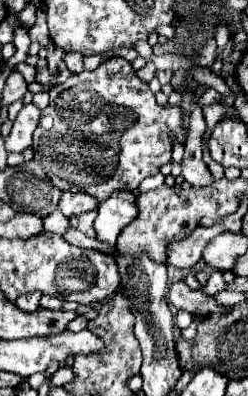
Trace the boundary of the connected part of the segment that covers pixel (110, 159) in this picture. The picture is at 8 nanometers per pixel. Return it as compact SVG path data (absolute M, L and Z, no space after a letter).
M112 58L92 72L72 74L66 82L58 82L50 90L50 104L42 110L40 124L34 130L34 162L46 170L50 182L62 192L86 192L102 202L116 190L136 190L144 178L156 174L162 164L170 162L172 136L180 144L186 140L182 112L178 104L160 106L148 84L136 76L130 62Z

